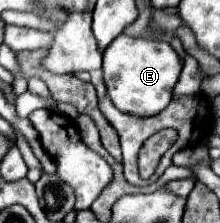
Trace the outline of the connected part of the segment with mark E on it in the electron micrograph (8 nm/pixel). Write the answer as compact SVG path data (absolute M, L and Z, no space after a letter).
M121 34L103 52L103 78L105 86L109 86L109 98L121 112L127 114L155 116L167 108L181 68L183 64L179 54L165 40L145 40Z

